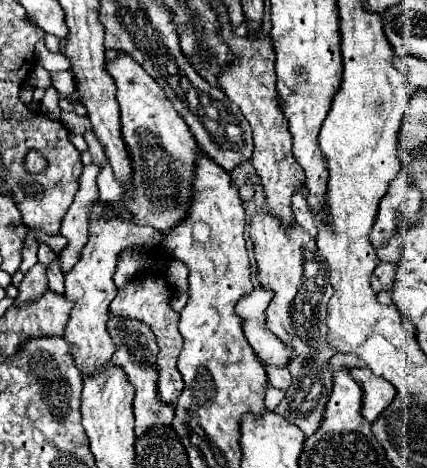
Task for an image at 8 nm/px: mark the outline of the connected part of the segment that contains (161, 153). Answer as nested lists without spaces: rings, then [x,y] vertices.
[[[115,52],[115,58],[105,64],[105,70],[117,84],[123,140],[127,140],[131,156],[135,156],[135,196],[125,194],[123,202],[135,214],[137,224],[147,224],[163,232],[187,214],[197,142],[163,88],[143,72],[143,66],[127,52]]]

